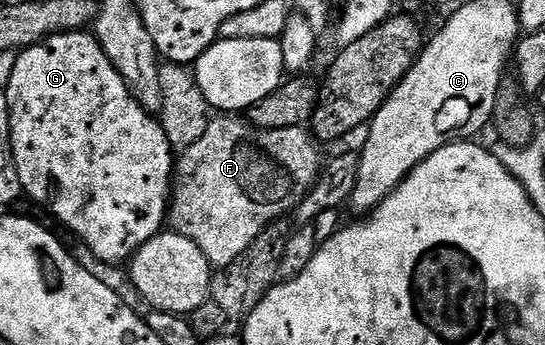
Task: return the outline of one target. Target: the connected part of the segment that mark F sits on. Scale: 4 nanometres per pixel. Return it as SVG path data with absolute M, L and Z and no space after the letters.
M222 114L211 119L204 138L188 146L177 157L168 201L168 224L173 231L196 242L215 269L221 270L236 262L261 232L279 219L282 203L298 191L305 193L319 176L324 159L318 153L319 141L305 127L268 130L251 124L249 119Z

